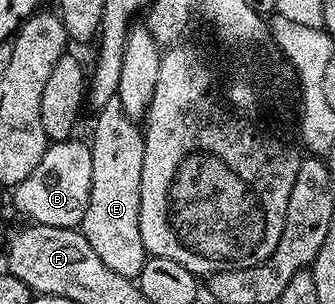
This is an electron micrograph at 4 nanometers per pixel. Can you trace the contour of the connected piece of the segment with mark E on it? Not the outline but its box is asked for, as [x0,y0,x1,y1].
[80,96,148,279]

